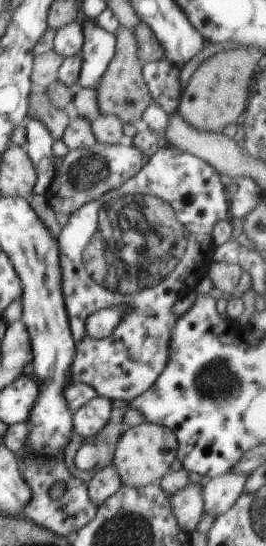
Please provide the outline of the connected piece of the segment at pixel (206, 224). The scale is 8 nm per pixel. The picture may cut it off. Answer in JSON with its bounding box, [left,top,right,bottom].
[58,145,230,404]

